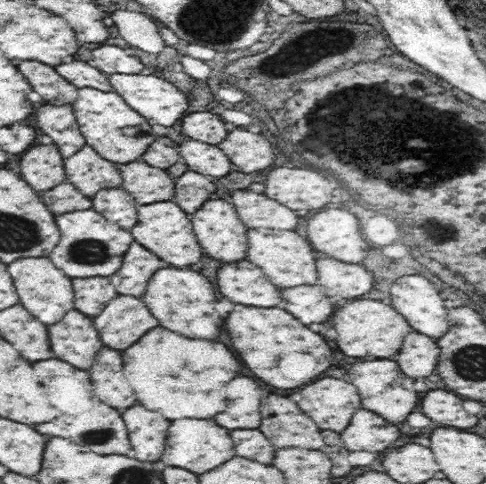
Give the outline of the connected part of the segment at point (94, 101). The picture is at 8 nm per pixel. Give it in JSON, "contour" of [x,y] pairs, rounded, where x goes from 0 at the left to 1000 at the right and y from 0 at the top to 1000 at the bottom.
{"contour":[[[185,180],[165,184],[152,209],[152,238],[160,246],[177,295],[189,300],[206,316],[206,324],[239,341],[263,341],[272,333],[288,333],[292,320],[309,308],[309,300],[317,300],[325,283],[313,271],[313,258],[280,225],[272,225],[259,213],[259,205],[239,188],[222,192]]]}

